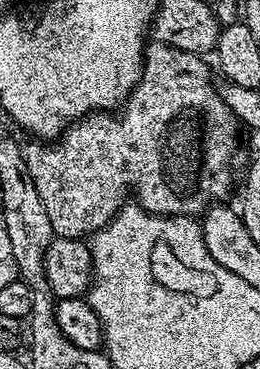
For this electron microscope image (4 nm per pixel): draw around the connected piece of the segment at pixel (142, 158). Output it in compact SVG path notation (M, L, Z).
M150 42L145 48L141 80L129 94L119 113L94 113L78 119L52 145L41 141L24 144L25 167L47 209L54 236L59 239L85 239L113 220L126 202L125 191L133 191L137 206L150 215L197 217L210 205L225 201L233 187L229 162L237 151L239 122L223 103L213 83L209 84L206 60L166 43Z

